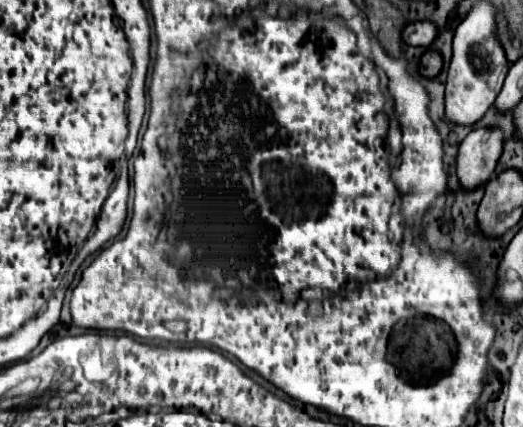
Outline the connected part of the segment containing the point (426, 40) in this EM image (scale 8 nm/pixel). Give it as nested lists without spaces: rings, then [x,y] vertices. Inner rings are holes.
[[[416,21],[416,23],[408,23],[402,29],[402,39],[406,45],[412,47],[428,47],[434,41],[434,25],[426,23],[426,21]]]

